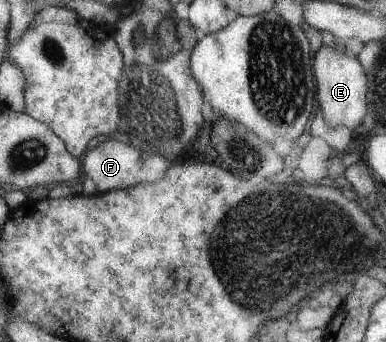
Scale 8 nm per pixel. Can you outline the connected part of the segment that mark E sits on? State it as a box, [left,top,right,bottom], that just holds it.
[313,45,368,130]

